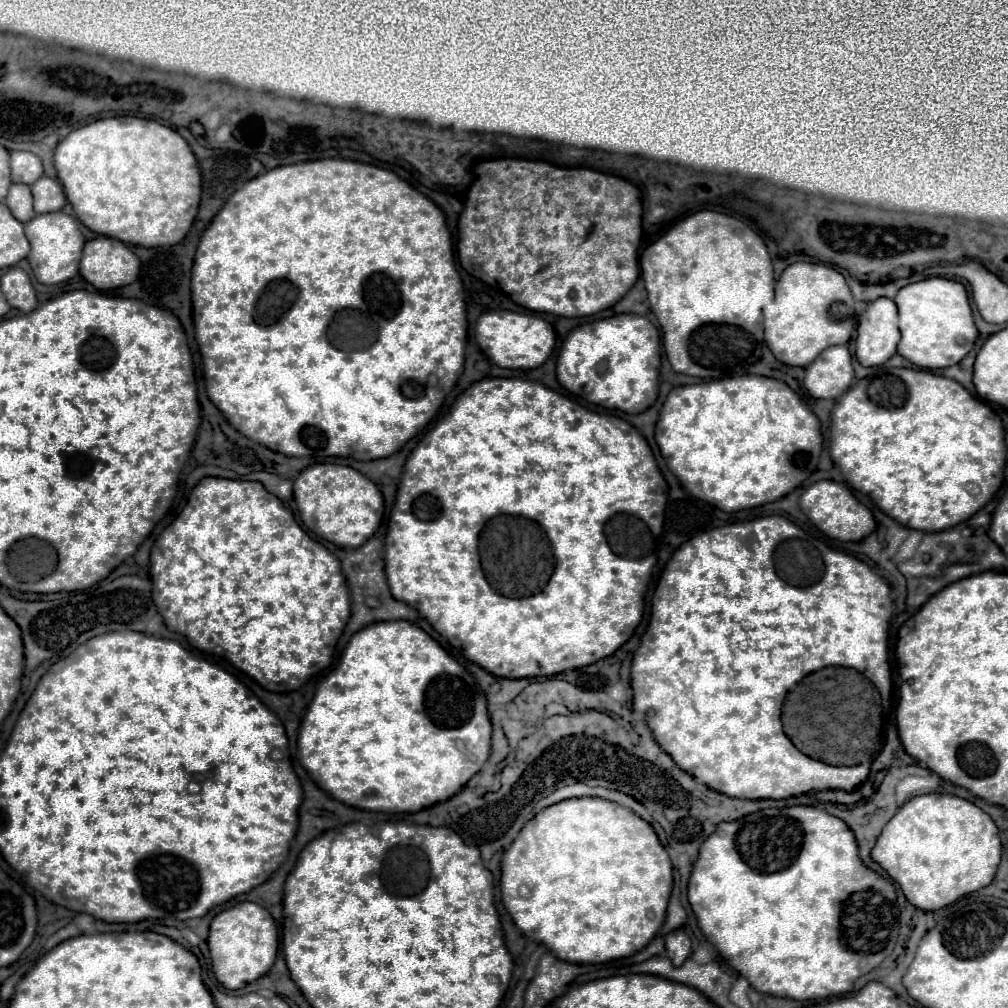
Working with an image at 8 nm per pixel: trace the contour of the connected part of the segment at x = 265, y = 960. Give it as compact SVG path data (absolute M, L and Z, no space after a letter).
M244 901L220 911L212 919L208 947L216 979L226 989L242 989L244 985L260 979L274 965L278 953L278 931L272 915L262 905Z

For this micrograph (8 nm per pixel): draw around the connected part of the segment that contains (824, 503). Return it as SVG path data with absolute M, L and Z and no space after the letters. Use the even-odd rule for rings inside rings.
M818 481L808 487L800 497L800 509L822 533L838 541L860 541L876 529L876 521L870 509L862 505L846 485L840 485L836 481Z

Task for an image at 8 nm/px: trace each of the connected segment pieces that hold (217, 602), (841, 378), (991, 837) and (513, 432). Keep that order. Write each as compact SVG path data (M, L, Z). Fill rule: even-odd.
M204 477L176 521L156 539L150 564L152 599L166 627L182 633L192 647L228 659L264 689L288 693L330 667L336 639L350 617L350 595L340 561L314 541L262 483Z
M846 345L824 349L818 359L806 367L804 387L816 399L840 397L854 379L852 355Z
M948 793L918 795L904 803L882 829L874 849L876 861L922 911L938 911L992 883L1002 857L996 823L974 803Z
M488 377L472 383L456 399L450 413L432 431L428 431L422 437L422 441L410 453L404 465L398 497L396 497L396 503L388 521L388 533L386 533L384 561L386 561L388 585L394 599L400 599L412 605L444 639L448 639L452 647L460 649L466 659L478 663L480 667L484 667L488 673L496 677L506 677L506 679L552 677L562 671L586 667L598 659L612 655L622 643L626 643L632 637L636 627L636 635L640 637L647 629L651 606L649 603L645 604L646 610L643 615L644 594L653 567L656 565L654 549L656 549L658 533L662 533L667 501L668 485L654 461L652 449L648 447L646 439L638 433L636 427L632 427L630 423L626 423L616 415L600 415L594 411L586 411L580 405L560 397L558 393L550 391L539 382L521 378ZM456 501L468 501L468 503L472 501L472 507L478 507L480 515L488 519L468 519L468 515L460 511L460 503Z

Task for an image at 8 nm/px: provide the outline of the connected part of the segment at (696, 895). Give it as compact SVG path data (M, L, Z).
M796 805L786 807L782 811L764 809L732 823L720 823L718 829L700 847L700 855L694 863L694 869L688 881L688 901L692 905L692 911L696 913L698 927L702 929L706 939L720 951L722 959L726 959L740 975L748 979L748 983L756 991L776 995L776 997L788 997L796 1001L824 999L830 995L848 993L858 977L876 969L892 953L896 945L896 937L898 937L898 905L896 905L894 885L886 881L884 877L876 875L874 871L870 871L860 861L854 833L848 829L844 821L814 806Z

